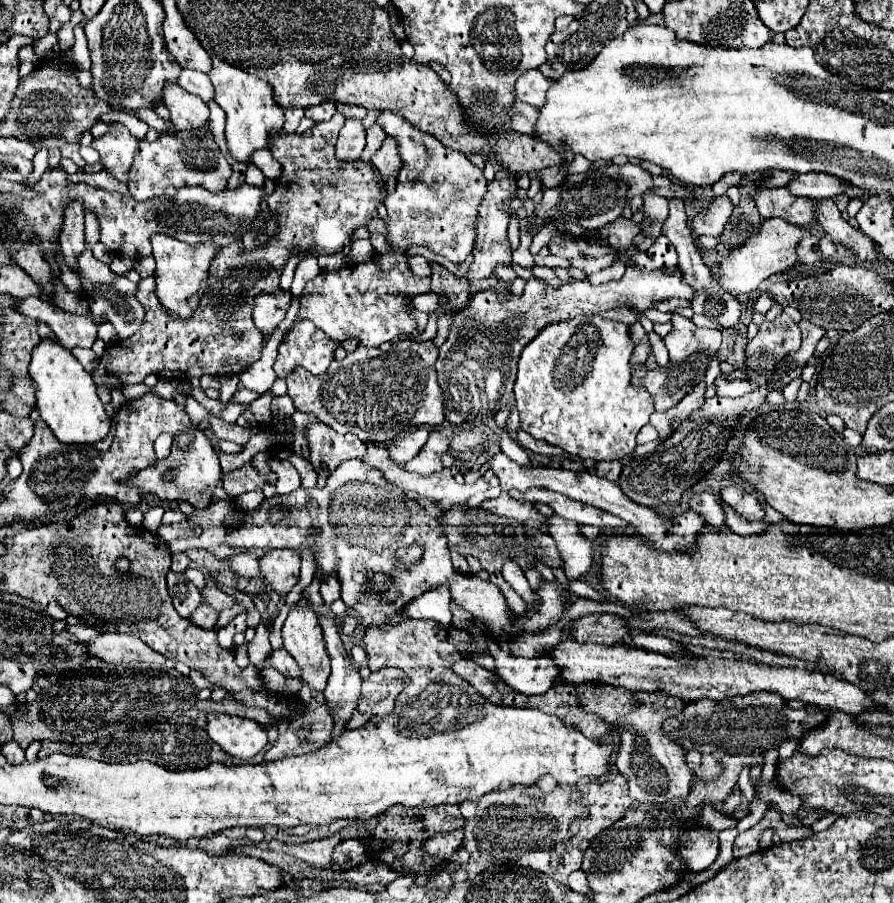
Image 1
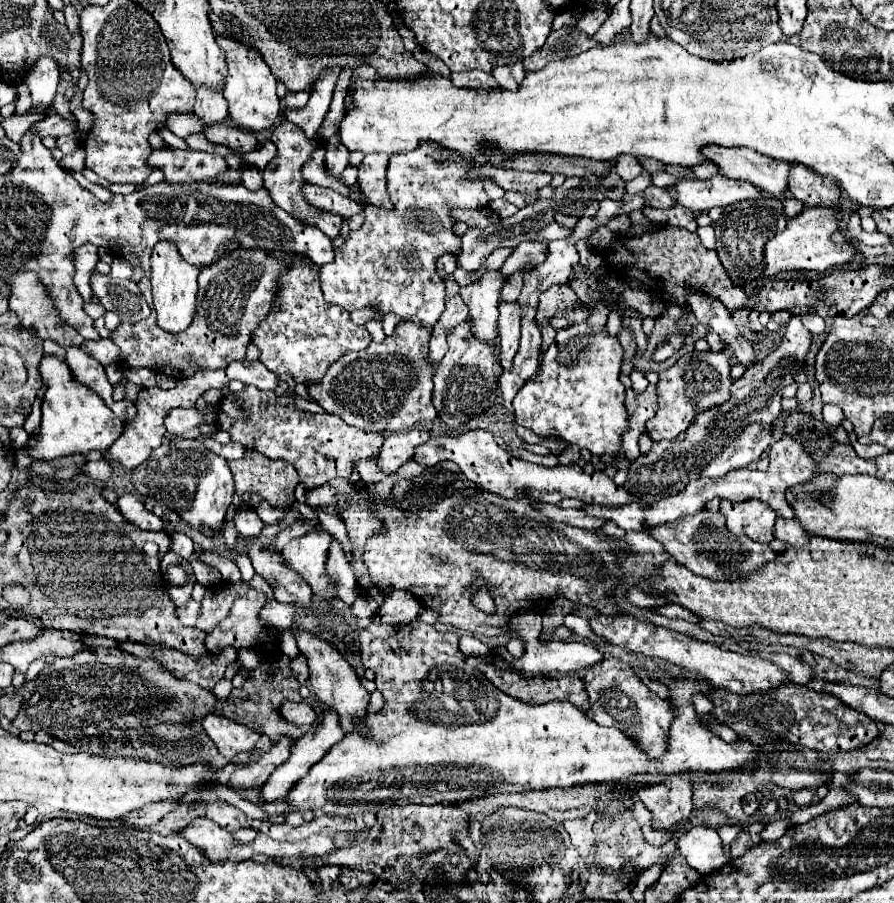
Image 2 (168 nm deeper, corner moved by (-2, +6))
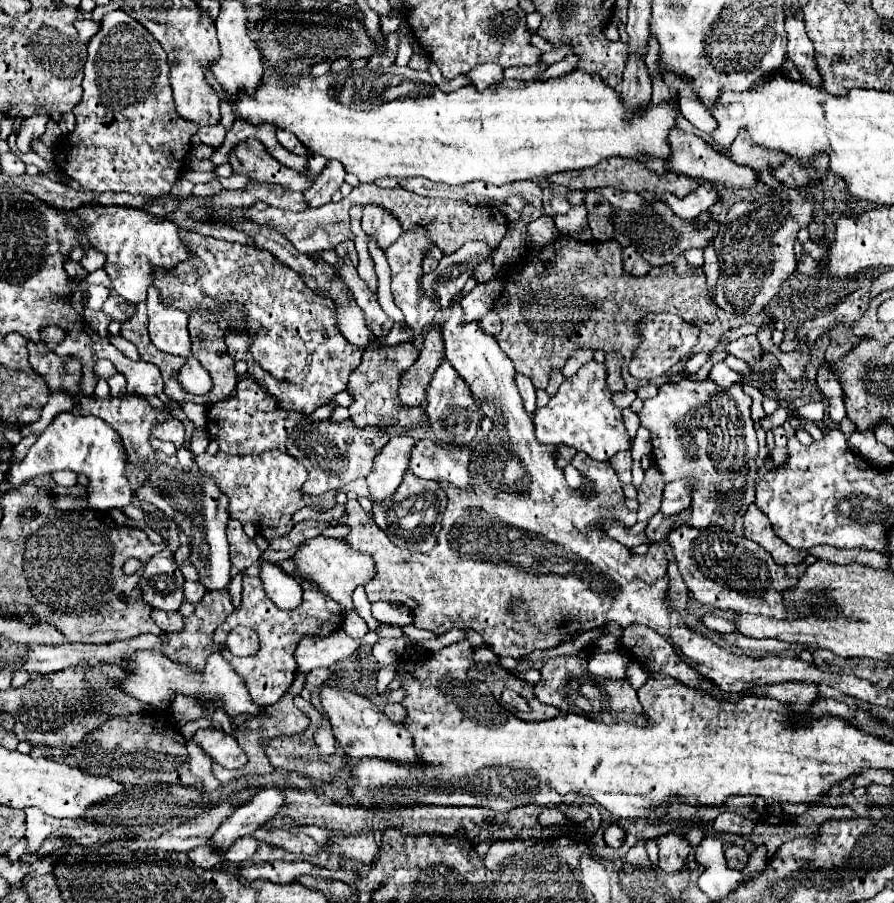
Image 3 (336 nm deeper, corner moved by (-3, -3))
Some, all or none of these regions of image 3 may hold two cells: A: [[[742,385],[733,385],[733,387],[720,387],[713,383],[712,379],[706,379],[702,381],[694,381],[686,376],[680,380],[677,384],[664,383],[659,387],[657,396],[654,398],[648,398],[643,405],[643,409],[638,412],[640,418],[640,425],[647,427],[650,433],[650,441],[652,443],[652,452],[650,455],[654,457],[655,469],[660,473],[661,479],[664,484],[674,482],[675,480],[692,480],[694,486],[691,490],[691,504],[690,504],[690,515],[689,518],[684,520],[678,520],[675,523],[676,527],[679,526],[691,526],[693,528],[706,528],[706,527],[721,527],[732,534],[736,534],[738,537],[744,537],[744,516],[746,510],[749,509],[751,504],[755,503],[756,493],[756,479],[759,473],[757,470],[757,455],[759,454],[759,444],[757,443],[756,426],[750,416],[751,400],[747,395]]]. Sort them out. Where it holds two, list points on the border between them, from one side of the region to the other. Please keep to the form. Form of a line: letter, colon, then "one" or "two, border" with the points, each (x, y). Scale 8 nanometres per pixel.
A: one

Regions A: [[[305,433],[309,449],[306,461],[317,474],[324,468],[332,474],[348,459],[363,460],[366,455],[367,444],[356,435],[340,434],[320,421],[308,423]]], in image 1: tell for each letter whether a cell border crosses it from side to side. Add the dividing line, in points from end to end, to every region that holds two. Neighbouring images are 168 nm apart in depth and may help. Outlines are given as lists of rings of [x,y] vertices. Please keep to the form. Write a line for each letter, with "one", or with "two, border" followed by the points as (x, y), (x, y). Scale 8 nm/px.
A: one

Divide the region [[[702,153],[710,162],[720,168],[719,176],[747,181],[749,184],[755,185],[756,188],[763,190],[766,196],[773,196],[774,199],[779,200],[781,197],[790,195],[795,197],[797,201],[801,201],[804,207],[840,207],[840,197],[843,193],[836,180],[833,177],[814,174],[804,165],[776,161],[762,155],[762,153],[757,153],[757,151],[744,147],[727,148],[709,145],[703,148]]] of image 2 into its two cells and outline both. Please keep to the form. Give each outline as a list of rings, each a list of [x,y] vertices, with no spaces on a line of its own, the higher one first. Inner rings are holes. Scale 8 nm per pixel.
[[[709,145],[703,148],[702,153],[710,162],[716,164],[720,169],[719,176],[729,177],[747,181],[755,185],[756,188],[763,190],[766,196],[773,196],[774,199],[787,197],[789,195],[788,178],[790,177],[791,164],[783,161],[776,161],[770,157],[757,153],[747,148],[727,148],[716,145]]]
[[[791,164],[788,185],[789,195],[801,201],[804,207],[840,207],[843,193],[833,177],[814,174],[801,164]]]

